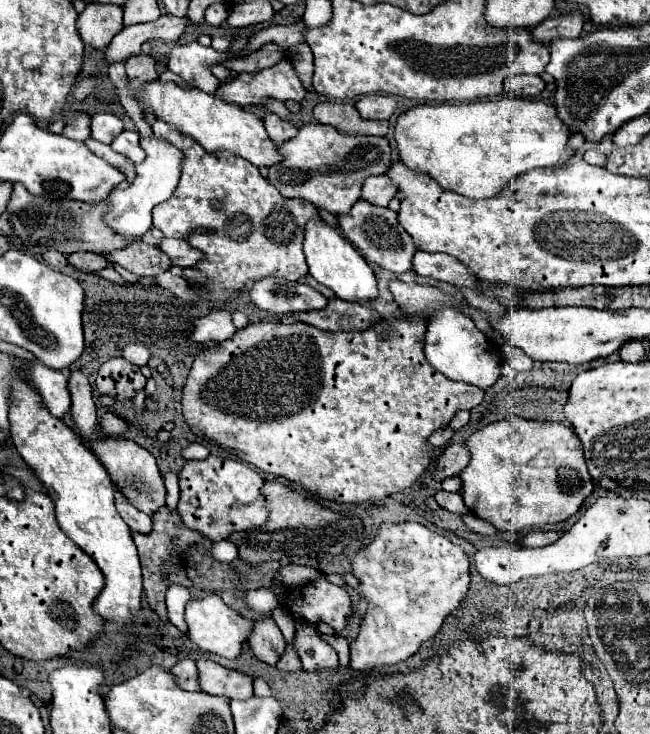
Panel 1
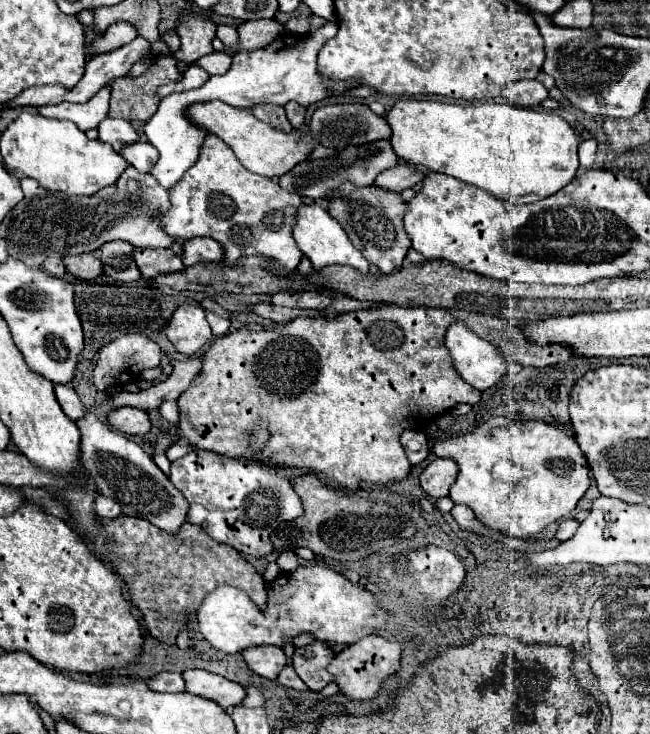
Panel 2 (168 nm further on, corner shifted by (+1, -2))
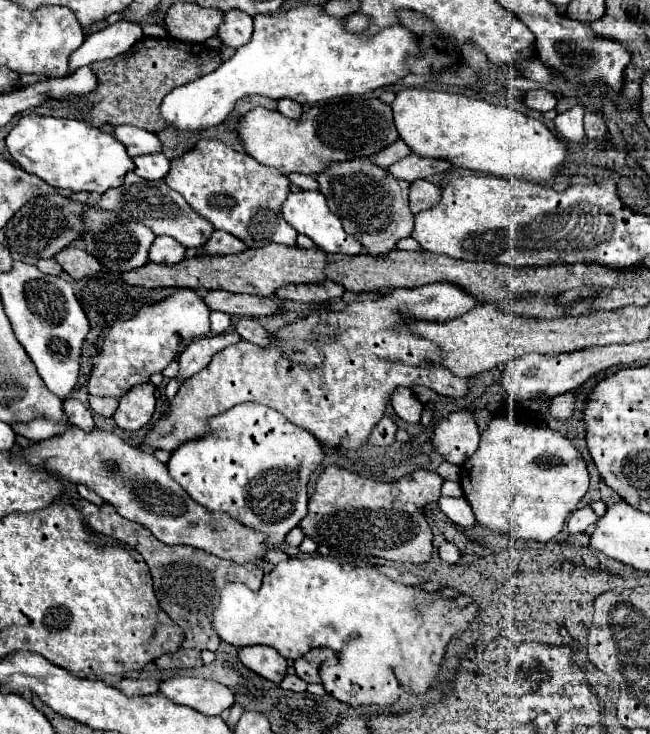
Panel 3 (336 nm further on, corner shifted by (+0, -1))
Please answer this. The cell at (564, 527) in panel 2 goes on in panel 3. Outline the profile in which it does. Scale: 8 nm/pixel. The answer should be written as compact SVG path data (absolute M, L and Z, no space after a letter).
M582 507L570 515L566 529L568 529L568 533L584 533L596 521L598 521L598 517L594 515L594 511L590 507Z

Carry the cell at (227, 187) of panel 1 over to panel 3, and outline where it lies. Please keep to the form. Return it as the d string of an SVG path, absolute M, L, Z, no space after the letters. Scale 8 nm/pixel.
M200 139L192 151L174 159L166 185L178 191L200 217L212 223L214 229L238 237L248 247L262 247L268 243L286 247L296 245L296 229L280 215L282 203L290 193L288 177L272 167L256 163L250 155L232 149L220 139Z

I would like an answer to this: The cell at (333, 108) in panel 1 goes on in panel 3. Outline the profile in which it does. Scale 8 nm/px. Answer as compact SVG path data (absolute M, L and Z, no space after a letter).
M346 99L314 105L300 119L288 119L278 111L256 107L242 115L236 133L250 157L284 175L320 173L330 161L370 157L398 139L392 109L380 99Z

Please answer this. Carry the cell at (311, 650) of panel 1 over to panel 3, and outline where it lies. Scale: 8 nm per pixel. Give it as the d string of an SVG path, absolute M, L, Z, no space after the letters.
M316 647L316 649L310 649L304 657L296 659L294 661L294 669L296 669L296 675L300 679L304 679L306 683L320 683L320 675L318 675L318 669L320 669L320 663L328 657L332 657L334 651L328 649L328 647Z

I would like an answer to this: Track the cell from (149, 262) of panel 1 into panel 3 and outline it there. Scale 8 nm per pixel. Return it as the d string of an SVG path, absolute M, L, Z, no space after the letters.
M156 237L148 251L148 259L152 263L172 265L172 263L180 263L184 259L184 251L186 249L172 237Z

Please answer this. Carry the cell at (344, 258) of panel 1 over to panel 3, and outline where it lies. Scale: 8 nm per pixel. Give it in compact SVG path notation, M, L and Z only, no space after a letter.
M320 191L290 193L282 205L282 217L288 221L288 225L292 225L298 233L310 237L314 241L314 245L326 253L346 253L346 255L360 255L362 253L362 245L354 237L348 237L344 233L340 219L328 209L326 199Z

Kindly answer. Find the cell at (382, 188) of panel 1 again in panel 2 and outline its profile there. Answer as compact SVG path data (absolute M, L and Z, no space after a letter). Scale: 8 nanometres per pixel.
M399 164L399 166L395 166L395 168L383 170L383 172L375 178L375 184L377 184L377 186L383 186L383 188L387 188L387 190L401 192L401 190L405 190L405 188L417 186L421 180L423 180L423 176L421 176L421 170L419 170L419 168L409 166L409 164Z

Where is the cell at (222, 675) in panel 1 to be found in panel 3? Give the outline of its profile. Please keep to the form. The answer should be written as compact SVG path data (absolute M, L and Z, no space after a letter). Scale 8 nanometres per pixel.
M172 677L160 685L160 693L178 705L192 707L204 715L220 715L234 705L234 693L216 681L198 677Z

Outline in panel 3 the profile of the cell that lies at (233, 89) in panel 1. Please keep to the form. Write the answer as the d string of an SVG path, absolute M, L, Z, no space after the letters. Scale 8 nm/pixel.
M316 5L296 7L278 15L256 15L250 43L236 49L234 57L216 71L176 87L164 97L160 115L180 135L174 159L194 147L188 135L222 123L236 101L246 95L288 97L300 105L342 95L362 95L402 79L408 73L404 59L416 51L416 39L402 27L388 27L370 39L362 39L356 33L344 31L340 19L324 15Z

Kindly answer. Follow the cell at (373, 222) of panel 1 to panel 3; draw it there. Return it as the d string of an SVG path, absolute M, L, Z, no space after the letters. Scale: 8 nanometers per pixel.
M368 159L334 161L316 179L330 211L340 217L344 231L360 241L368 255L384 255L396 249L400 239L412 235L414 215L408 207L410 183L394 179L390 173L386 173L386 169L372 165Z

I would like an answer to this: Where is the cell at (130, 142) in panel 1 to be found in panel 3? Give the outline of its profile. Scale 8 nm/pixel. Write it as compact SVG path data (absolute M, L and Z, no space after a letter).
M150 153L150 155L140 155L132 159L136 165L136 175L140 175L142 179L164 179L168 169L170 169L170 161L162 155L162 153Z

